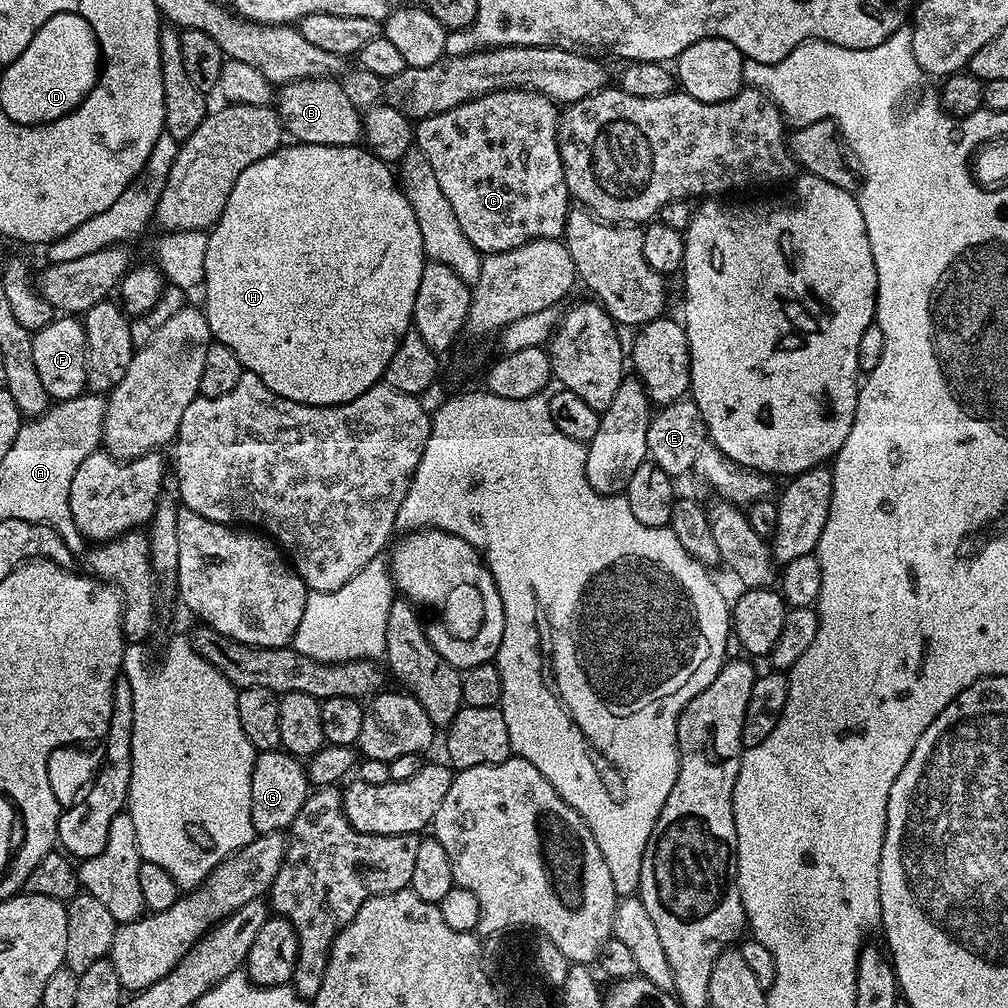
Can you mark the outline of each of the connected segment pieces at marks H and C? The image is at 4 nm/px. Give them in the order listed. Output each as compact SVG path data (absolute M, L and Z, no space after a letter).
M295 142L289 145L289 148L277 148L274 154L254 162L254 166L246 166L246 170L238 174L238 182L234 182L234 190L230 190L230 198L226 198L226 206L218 222L208 232L202 308L213 337L219 343L230 346L230 350L238 354L238 362L242 362L247 371L258 374L258 378L262 378L274 394L282 394L282 398L290 398L290 402L314 406L345 404L383 381L386 366L390 366L390 358L394 358L394 350L398 350L398 342L413 327L414 298L418 294L418 282L422 282L422 270L426 263L422 234L418 230L418 218L414 218L414 210L410 210L410 202L406 202L393 169L367 147Z
M506 88L503 92L491 92L473 100L467 100L466 103L454 106L442 114L427 116L415 125L415 147L422 154L426 154L426 162L430 162L430 167L433 168L434 175L438 178L438 186L442 186L442 194L446 194L447 200L450 201L450 207L458 218L458 226L462 226L462 234L466 234L466 238L474 242L474 246L482 254L514 250L531 240L559 240L563 237L566 218L570 211L570 197L564 181L564 167L556 141L557 123L558 105L555 100L532 92L529 88Z

